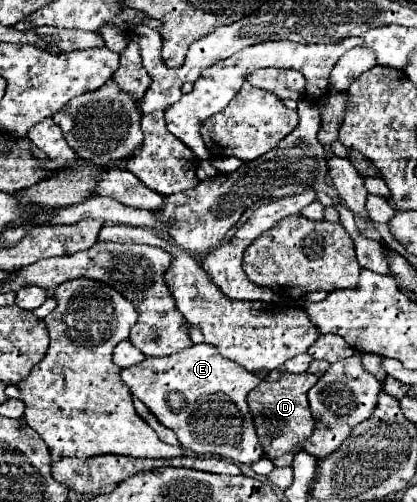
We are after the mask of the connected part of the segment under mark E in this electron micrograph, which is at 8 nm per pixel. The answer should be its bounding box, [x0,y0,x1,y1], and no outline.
[121,343,263,465]

